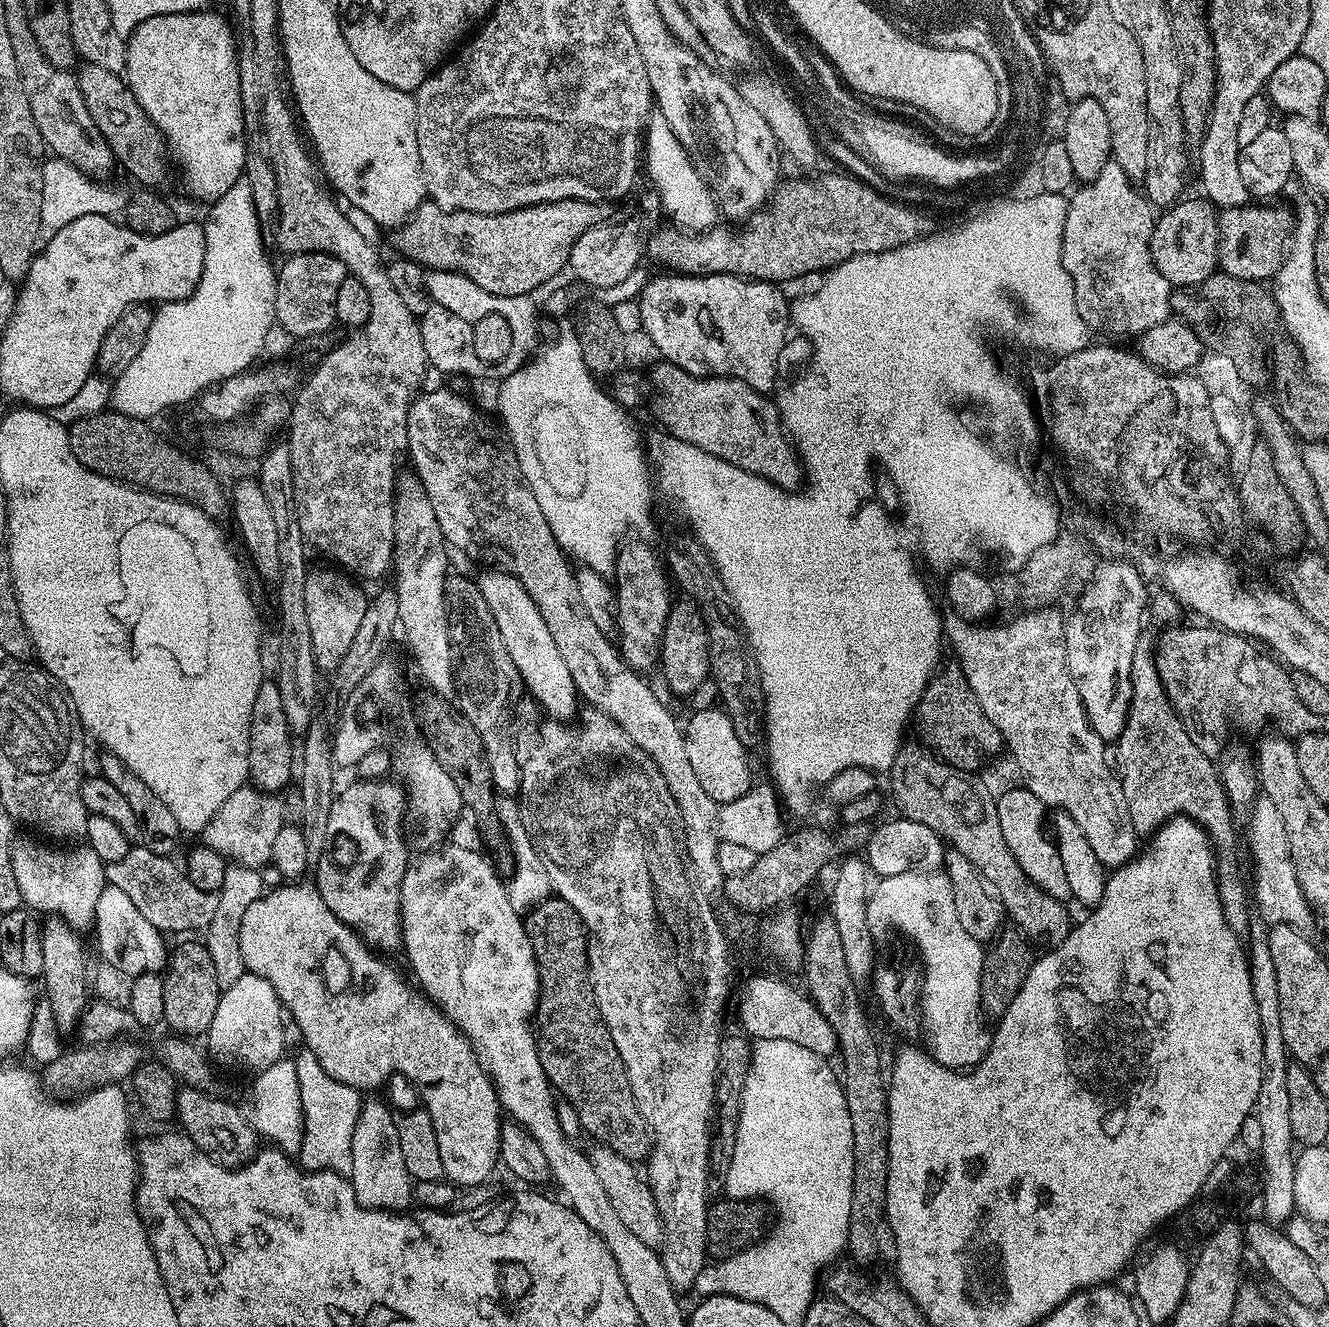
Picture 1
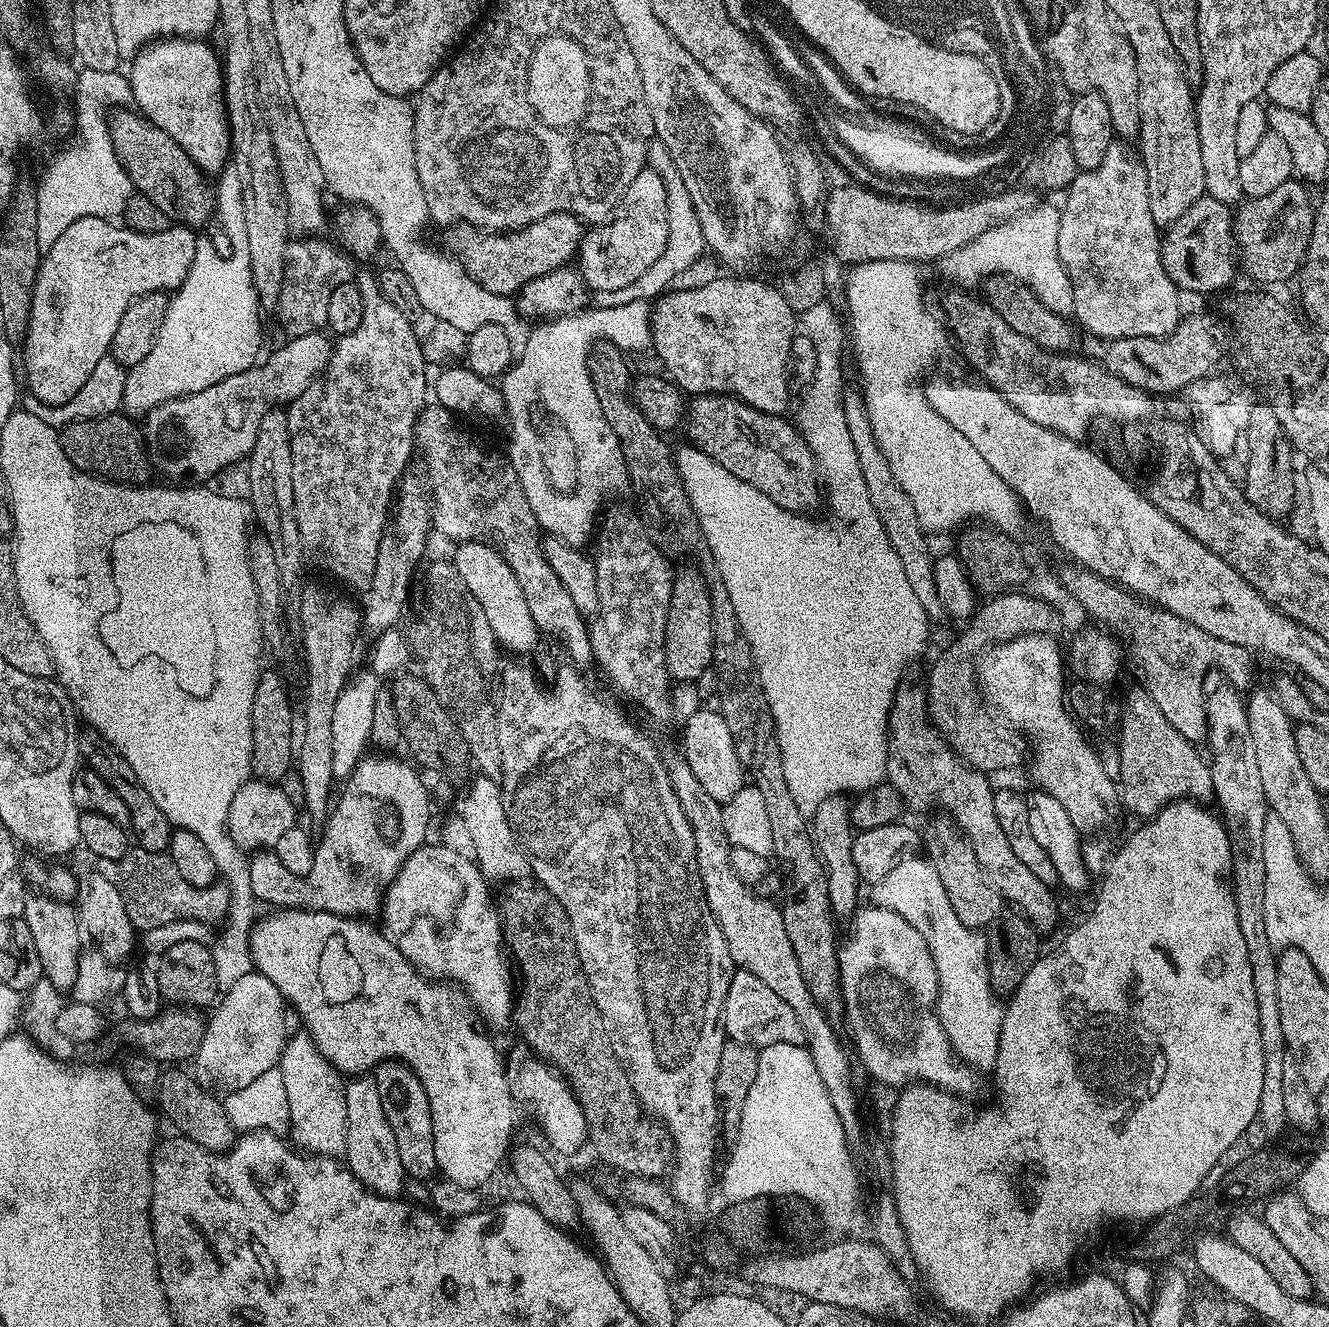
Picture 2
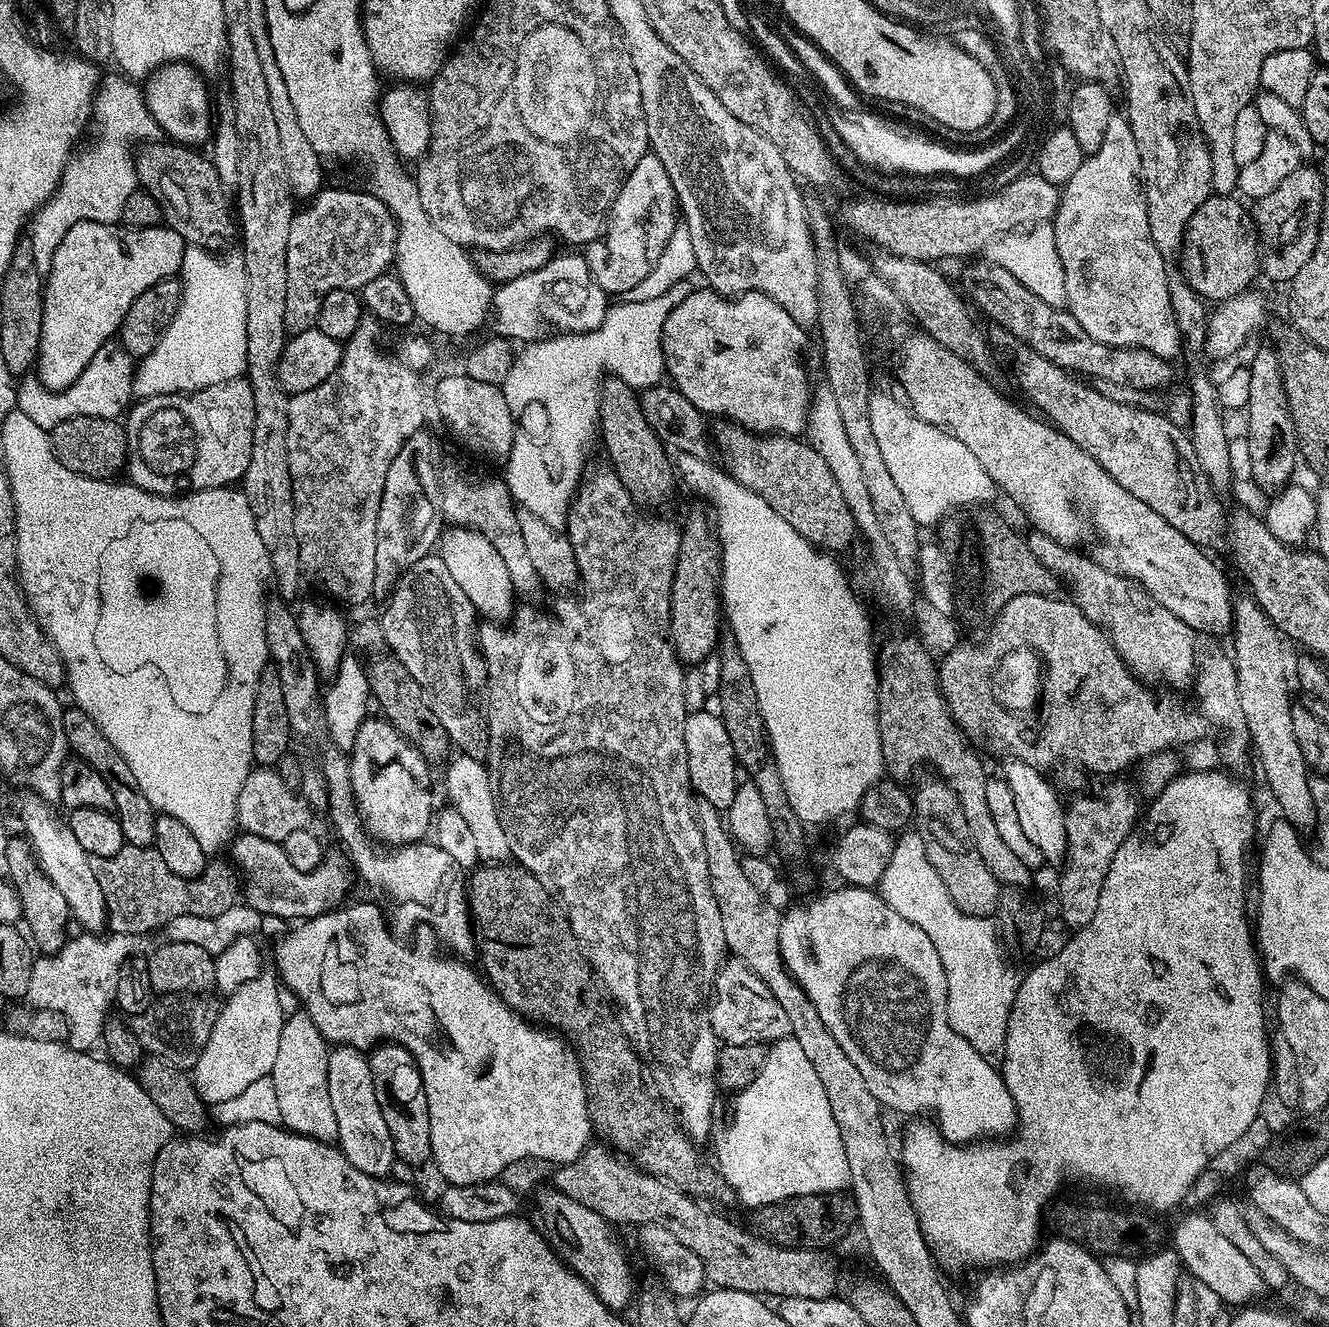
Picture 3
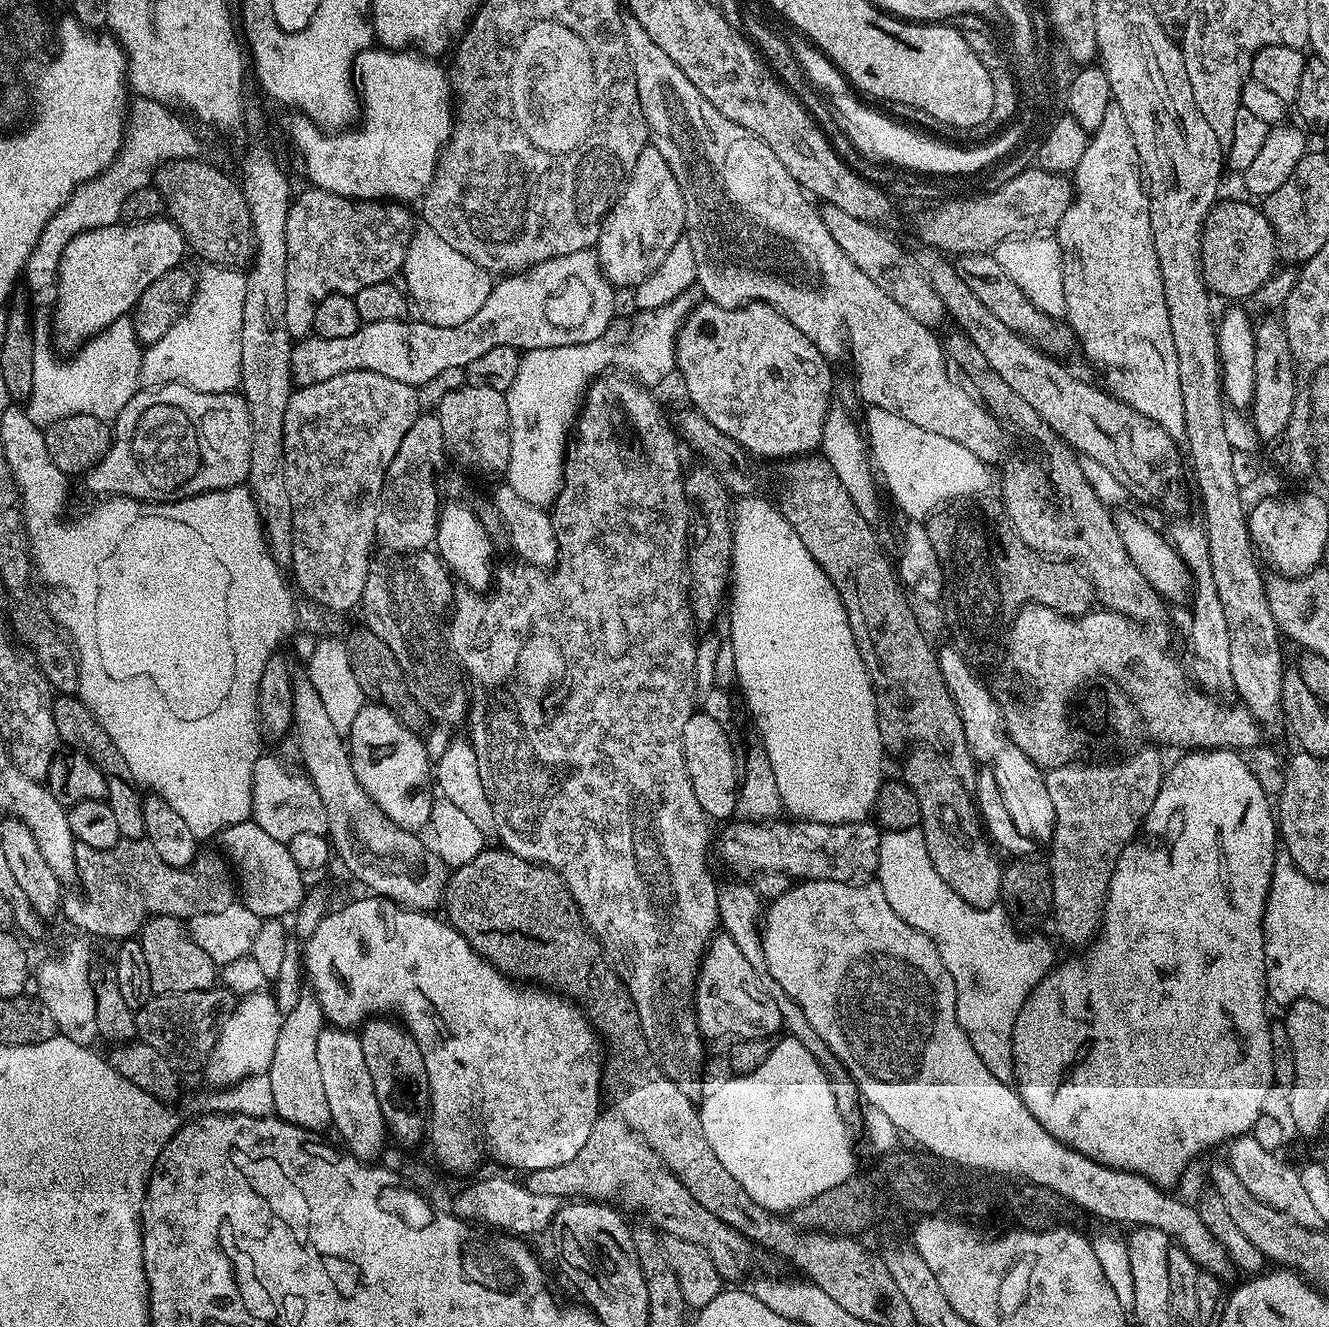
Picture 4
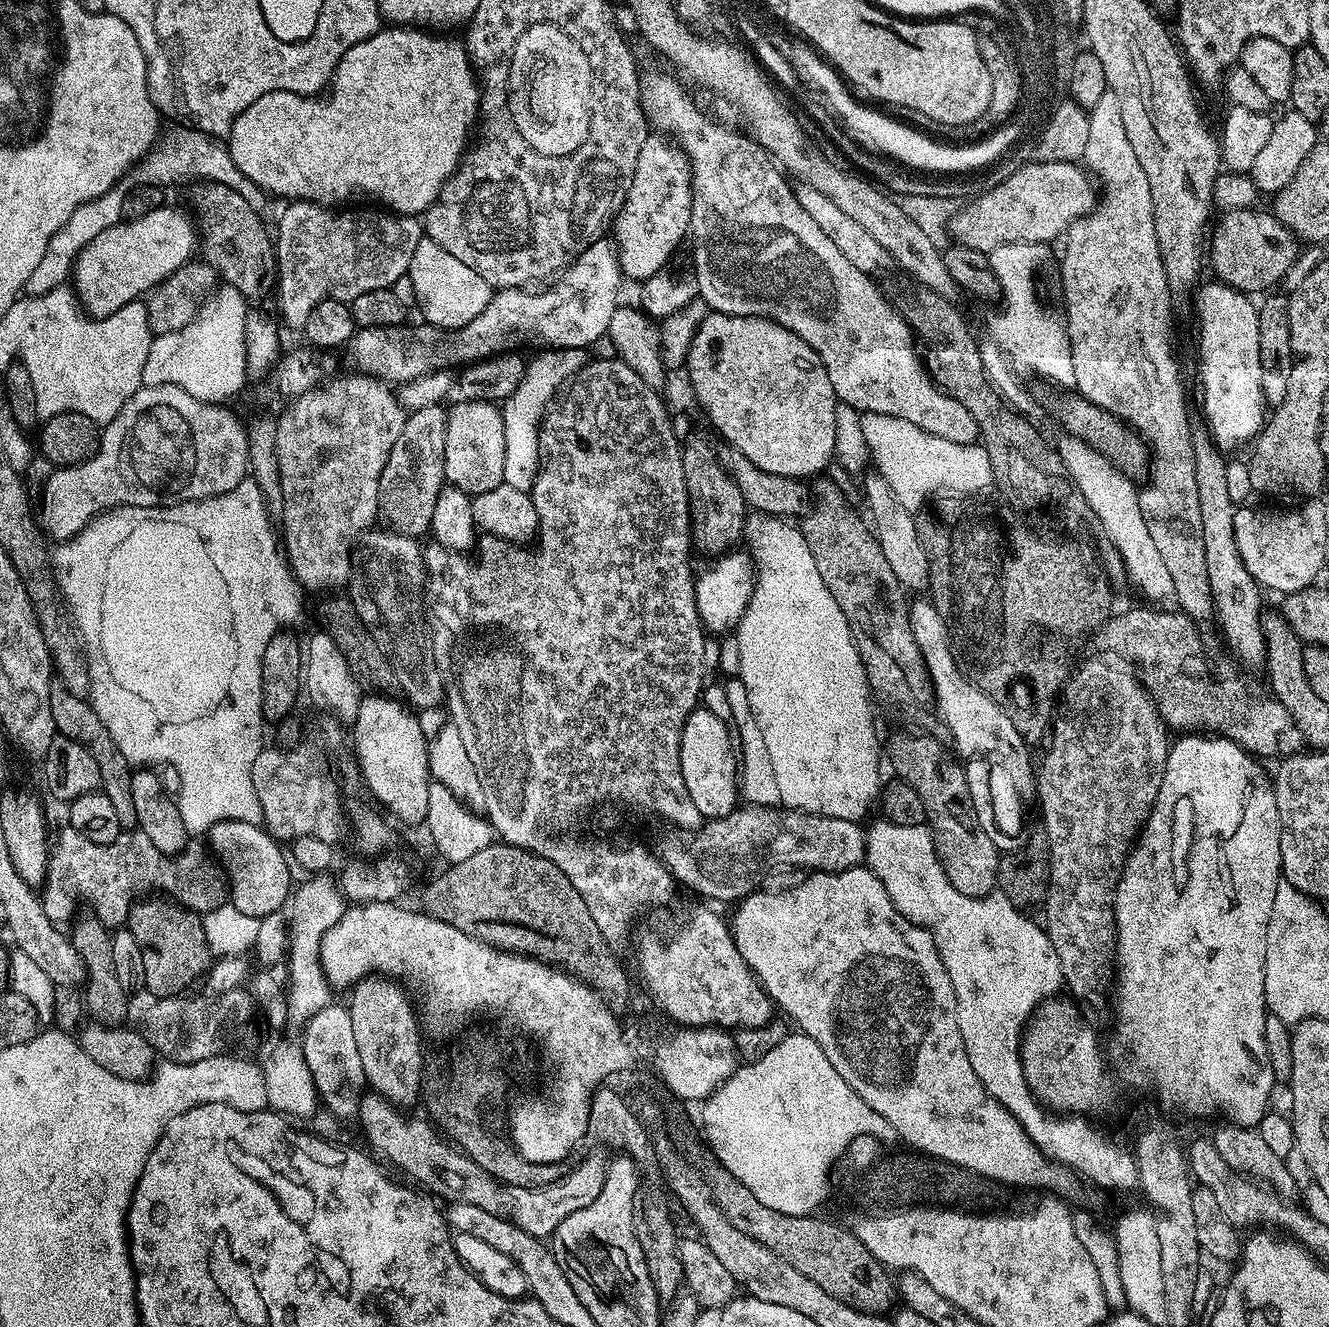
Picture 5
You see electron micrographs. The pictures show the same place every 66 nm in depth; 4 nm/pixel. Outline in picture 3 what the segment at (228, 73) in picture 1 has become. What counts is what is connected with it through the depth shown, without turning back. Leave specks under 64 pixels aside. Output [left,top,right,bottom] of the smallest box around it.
[142,62,214,146]

